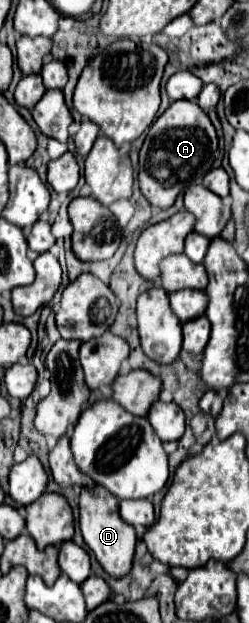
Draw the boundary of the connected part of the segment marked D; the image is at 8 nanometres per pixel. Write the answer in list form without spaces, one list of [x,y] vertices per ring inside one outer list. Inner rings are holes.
[[[95,487],[93,491],[81,491],[81,501],[79,501],[79,527],[83,533],[83,539],[87,547],[93,551],[97,557],[99,565],[115,579],[125,577],[131,571],[133,565],[133,551],[135,551],[135,529],[125,523],[119,515],[119,501],[115,495],[105,491],[103,487]]]

